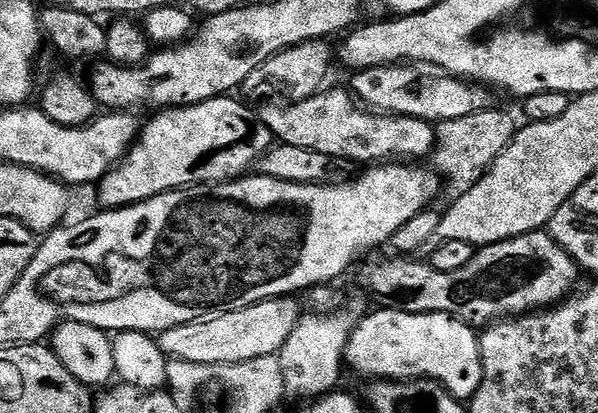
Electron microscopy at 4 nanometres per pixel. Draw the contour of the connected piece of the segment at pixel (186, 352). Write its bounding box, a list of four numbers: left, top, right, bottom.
[158,296,302,365]

